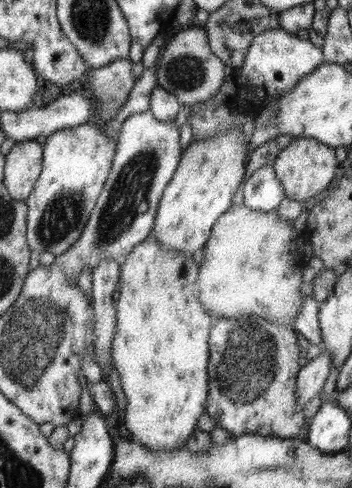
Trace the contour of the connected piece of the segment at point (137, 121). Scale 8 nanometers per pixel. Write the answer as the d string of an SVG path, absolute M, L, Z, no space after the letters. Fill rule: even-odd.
M148 110L127 117L120 127L118 138L115 140L115 158L112 159L103 193L100 195L94 209L91 211L87 225L74 246L70 246L62 255L55 257L55 264L63 269L67 281L76 281L85 267L93 270L101 259L124 259L135 249L141 241L145 241L155 225L156 210L162 201L163 193L167 190L168 183L179 167L183 151L180 151L179 128L174 121L160 121Z

